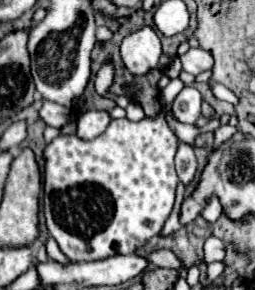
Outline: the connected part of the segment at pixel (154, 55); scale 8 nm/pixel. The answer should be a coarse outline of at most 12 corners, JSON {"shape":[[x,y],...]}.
{"shape":[[144,26],[122,41],[122,61],[132,75],[157,67],[160,39]]}

